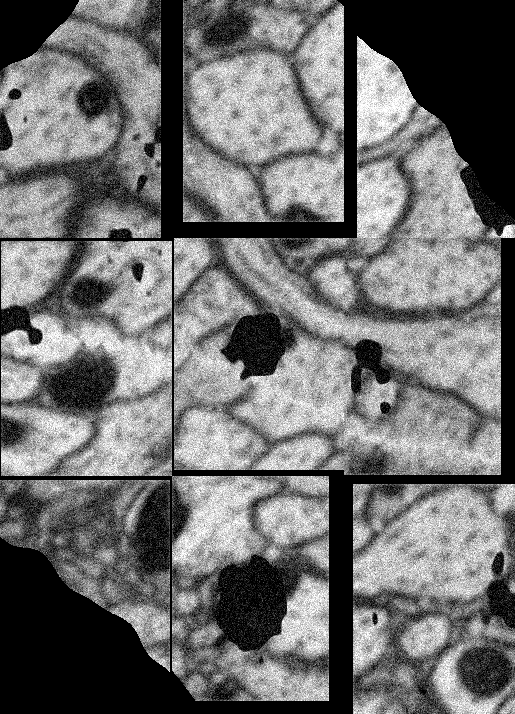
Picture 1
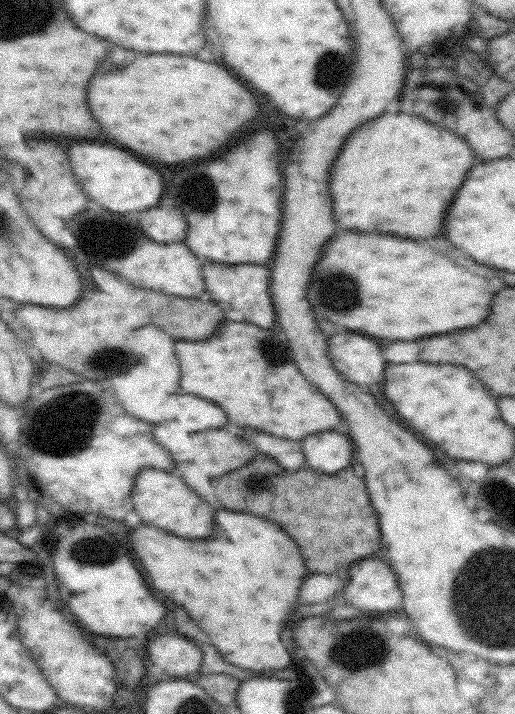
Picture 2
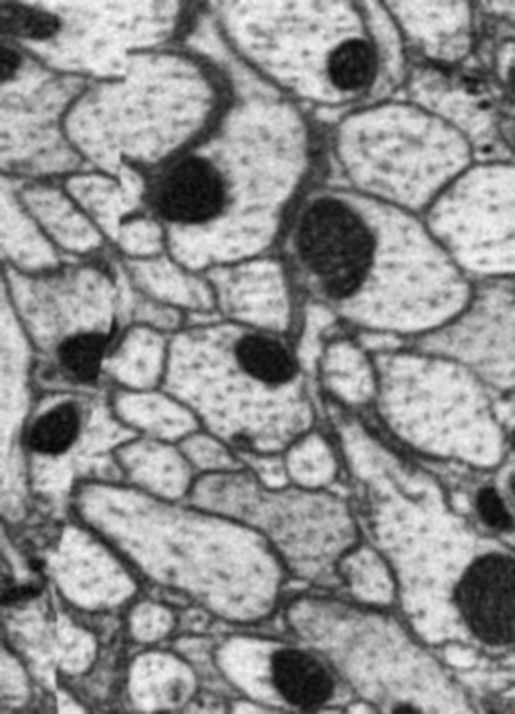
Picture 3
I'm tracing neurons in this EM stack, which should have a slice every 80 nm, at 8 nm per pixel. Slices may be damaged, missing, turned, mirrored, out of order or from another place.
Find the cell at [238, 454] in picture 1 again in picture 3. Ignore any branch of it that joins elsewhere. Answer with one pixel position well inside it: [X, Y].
[138, 364]

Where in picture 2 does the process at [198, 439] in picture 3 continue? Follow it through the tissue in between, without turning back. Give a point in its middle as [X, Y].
[213, 453]

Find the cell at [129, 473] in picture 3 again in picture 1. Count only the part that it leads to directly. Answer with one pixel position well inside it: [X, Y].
[287, 519]

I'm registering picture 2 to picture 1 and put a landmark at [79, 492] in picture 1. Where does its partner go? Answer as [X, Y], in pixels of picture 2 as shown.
[26, 341]

